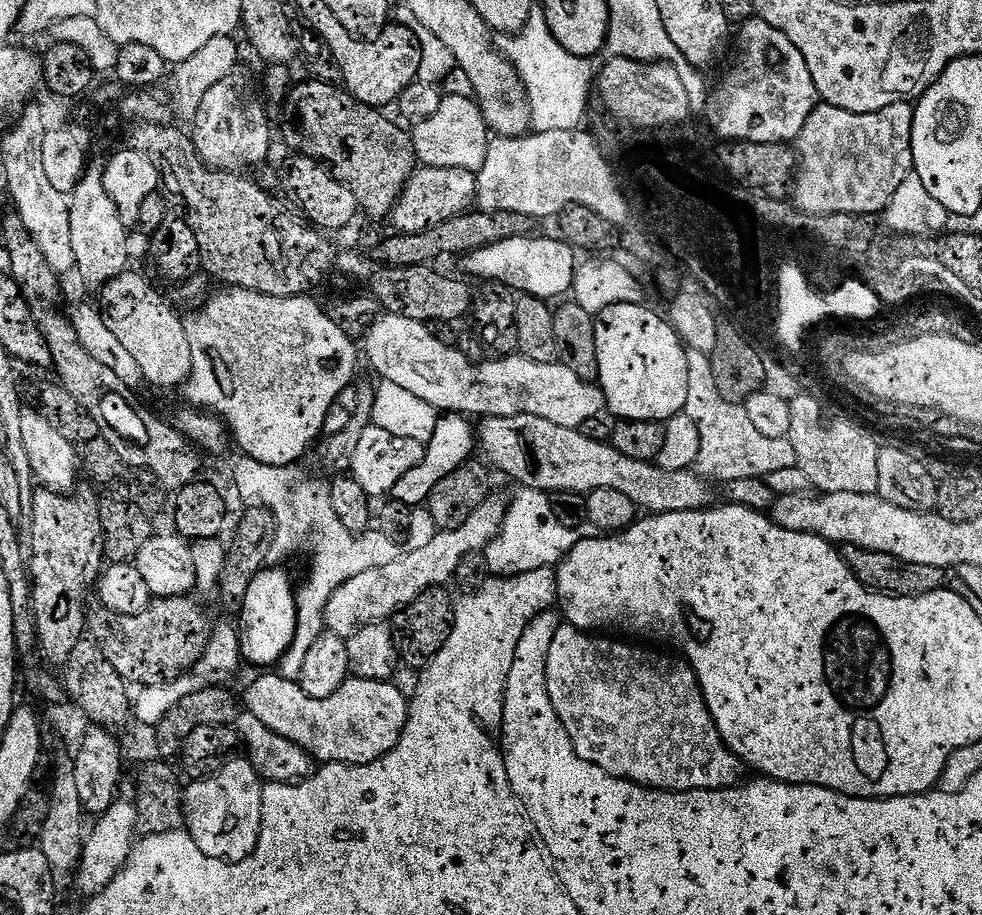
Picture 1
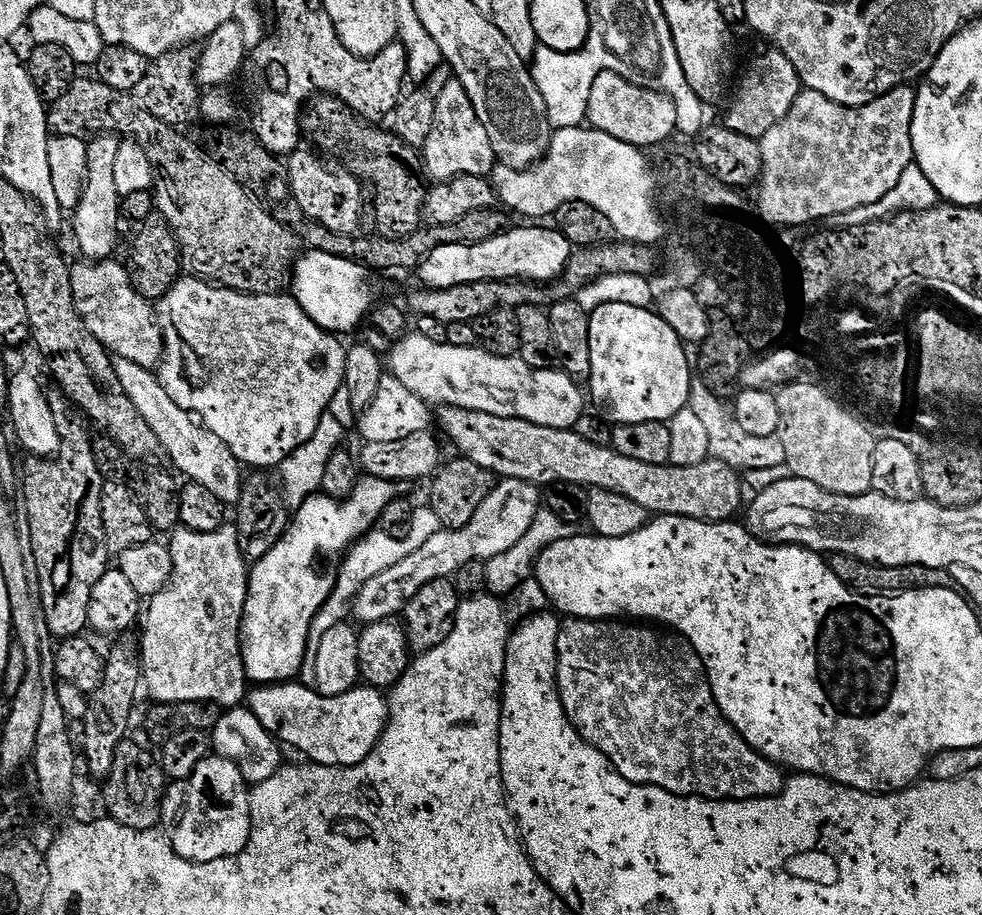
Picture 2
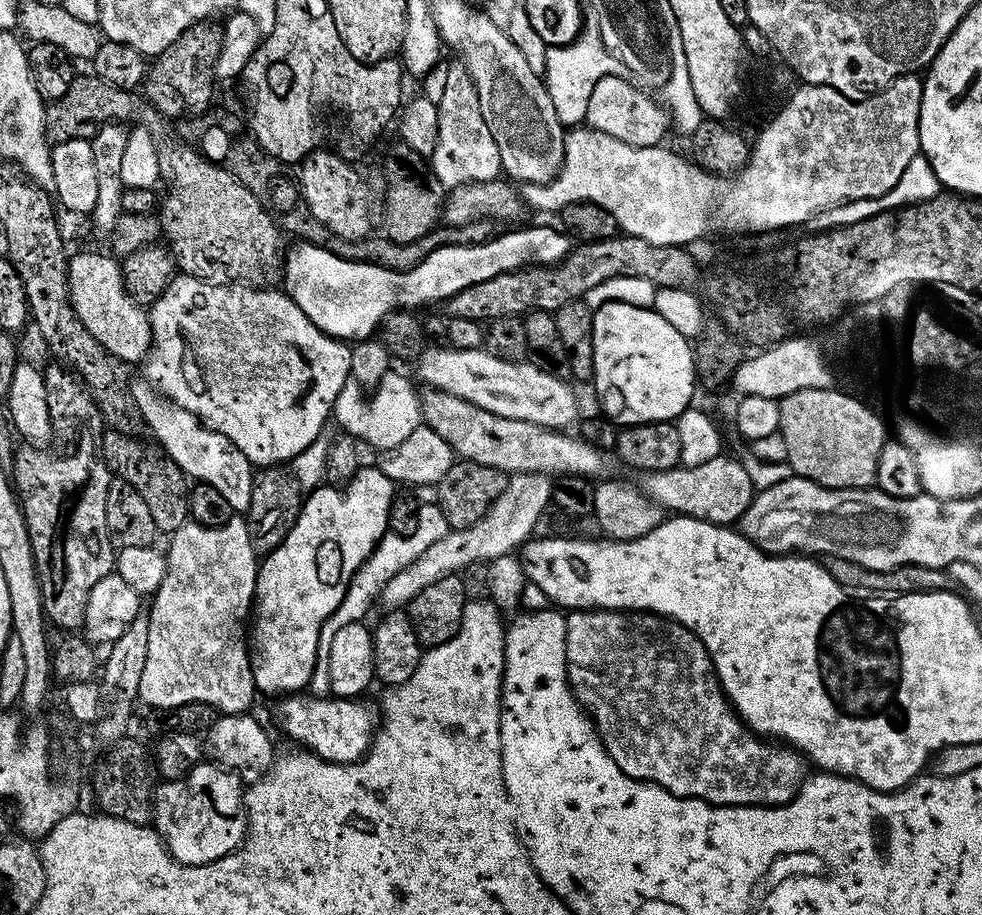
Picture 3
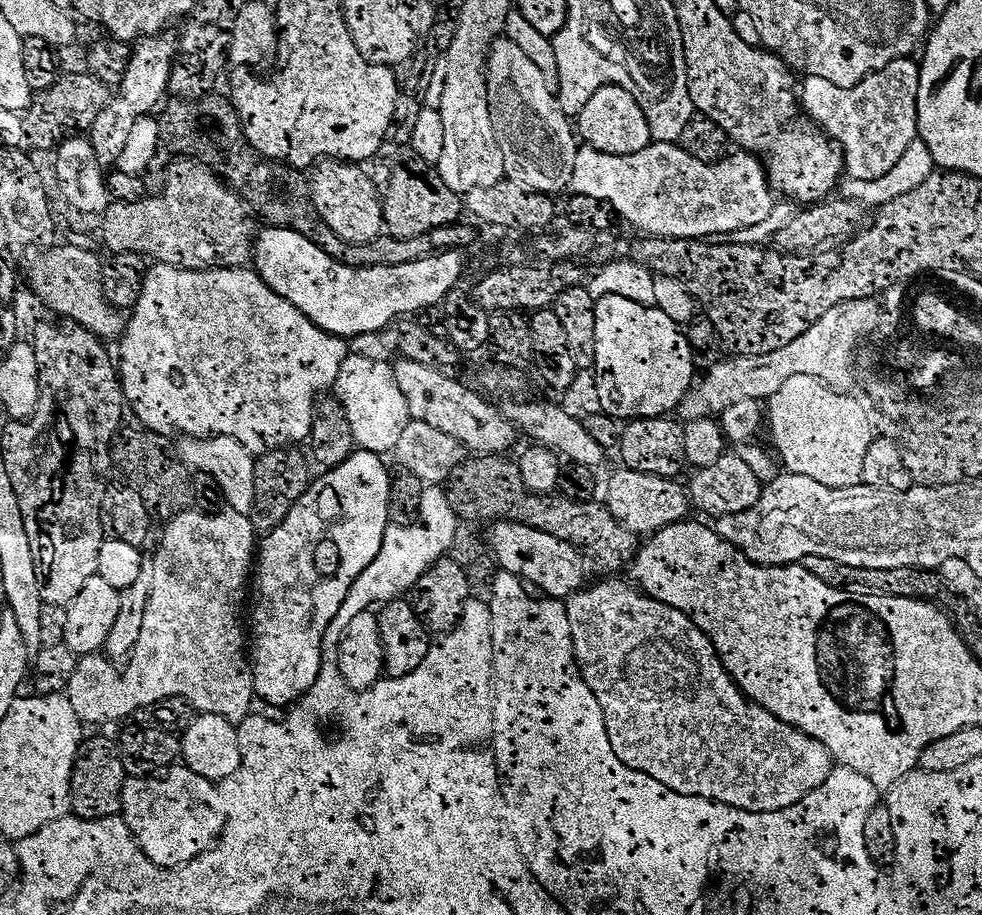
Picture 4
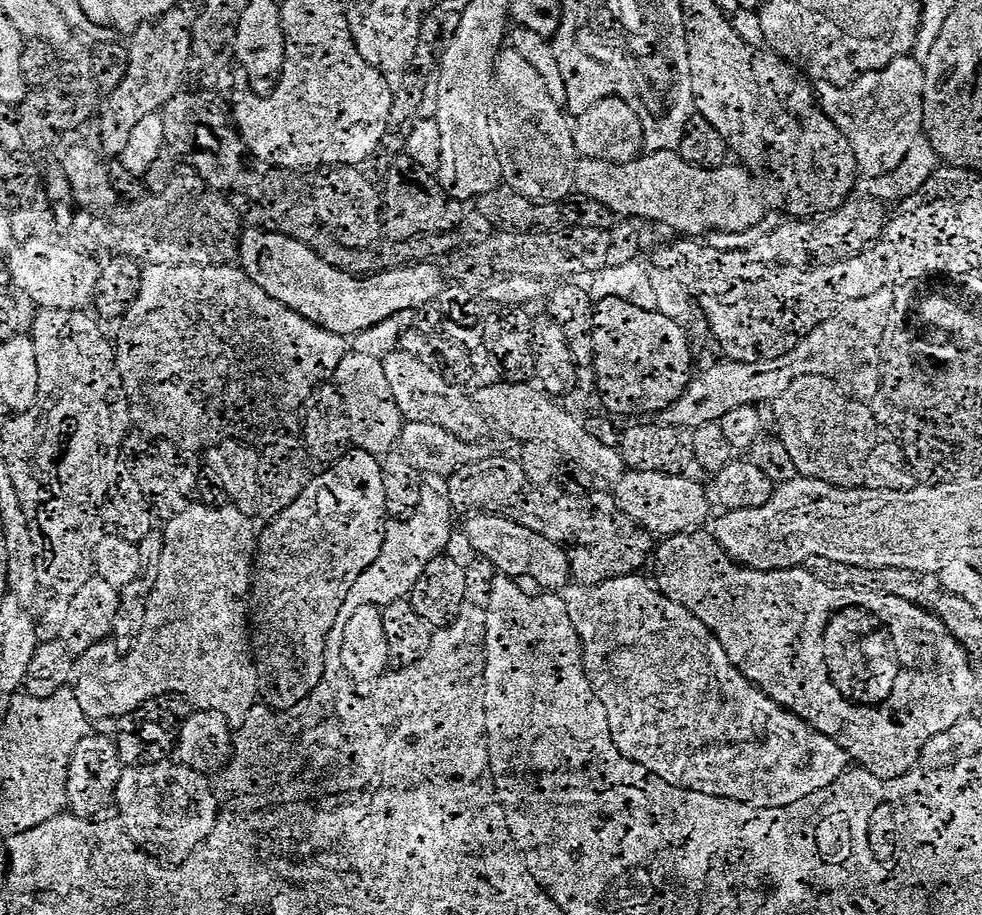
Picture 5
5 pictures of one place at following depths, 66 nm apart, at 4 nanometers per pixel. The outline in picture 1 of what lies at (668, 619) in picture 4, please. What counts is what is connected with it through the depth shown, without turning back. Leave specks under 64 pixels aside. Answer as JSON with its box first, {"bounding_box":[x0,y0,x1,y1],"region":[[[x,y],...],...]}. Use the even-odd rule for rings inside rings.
{"bounding_box":[547,622,746,792],"region":[[[564,622],[554,634],[554,642],[550,644],[547,666],[548,693],[566,734],[576,747],[576,753],[582,758],[586,758],[586,762],[596,764],[602,770],[606,770],[611,776],[632,780],[646,788],[660,788],[663,792],[689,792],[699,788],[718,792],[721,788],[737,787],[743,781],[740,779],[743,778],[744,772],[746,773],[746,765],[724,743],[724,738],[704,701],[704,691],[700,688],[700,680],[696,677],[696,671],[693,670],[687,659],[681,658],[679,655],[677,655],[678,657],[663,656],[662,653],[655,652],[652,648],[639,648],[636,644],[623,644],[620,640],[607,640],[604,636],[607,635],[593,634],[591,631],[575,628],[572,624]]]}

